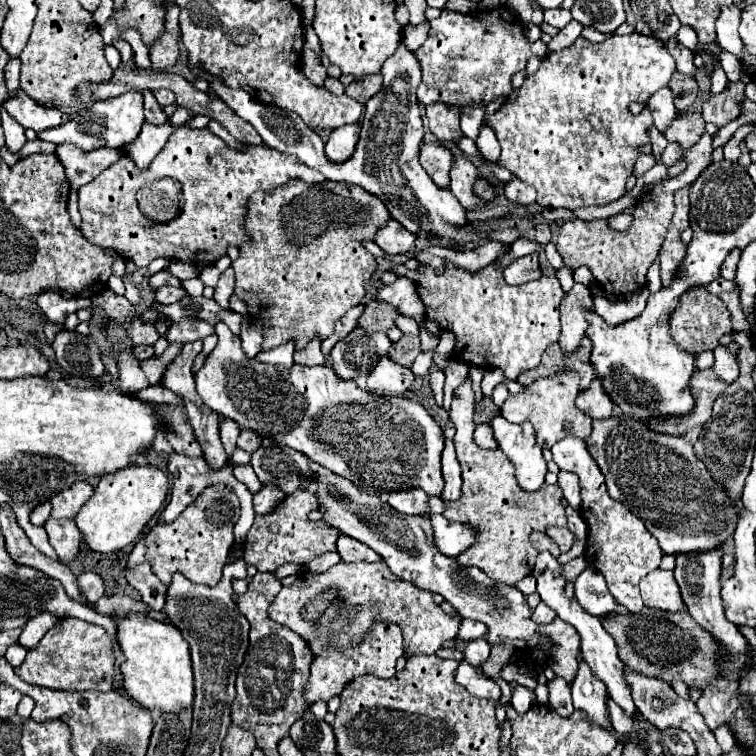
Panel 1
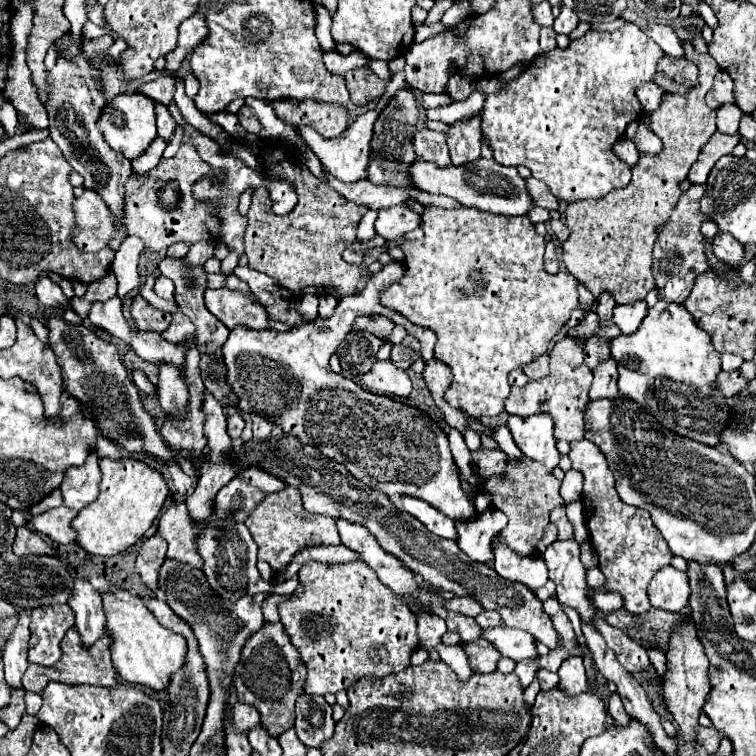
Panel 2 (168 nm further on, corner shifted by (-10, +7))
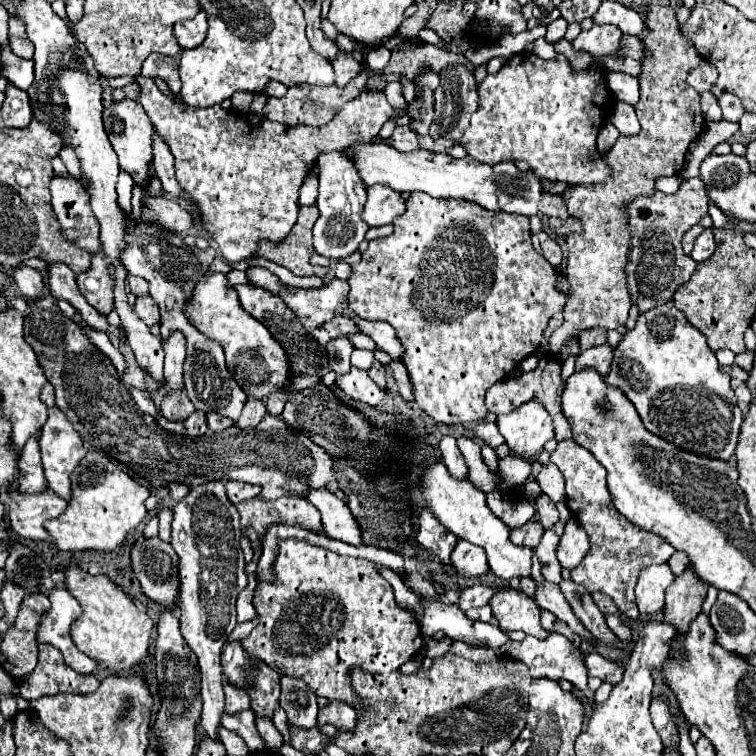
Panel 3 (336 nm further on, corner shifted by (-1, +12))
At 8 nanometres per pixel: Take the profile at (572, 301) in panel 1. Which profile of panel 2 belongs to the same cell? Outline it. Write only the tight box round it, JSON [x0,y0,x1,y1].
[504,335,592,441]

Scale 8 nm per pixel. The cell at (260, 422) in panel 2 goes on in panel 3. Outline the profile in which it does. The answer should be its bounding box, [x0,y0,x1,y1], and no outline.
[237,398,267,428]

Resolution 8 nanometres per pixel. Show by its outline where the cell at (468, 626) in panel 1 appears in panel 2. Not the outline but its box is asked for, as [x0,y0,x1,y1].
[476,611,500,629]

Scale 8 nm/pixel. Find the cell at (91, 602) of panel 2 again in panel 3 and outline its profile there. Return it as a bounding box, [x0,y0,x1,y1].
[37,587,99,674]

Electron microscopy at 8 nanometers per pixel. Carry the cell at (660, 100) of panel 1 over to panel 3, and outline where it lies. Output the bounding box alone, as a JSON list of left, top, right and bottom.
[605,72,639,104]

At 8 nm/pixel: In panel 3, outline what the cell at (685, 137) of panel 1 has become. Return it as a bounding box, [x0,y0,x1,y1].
[549,4,705,353]

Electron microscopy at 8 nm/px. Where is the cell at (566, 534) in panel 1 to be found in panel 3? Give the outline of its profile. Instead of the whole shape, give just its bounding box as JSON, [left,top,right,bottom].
[535,496,559,528]

